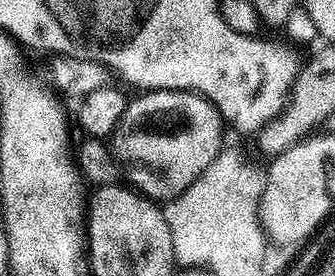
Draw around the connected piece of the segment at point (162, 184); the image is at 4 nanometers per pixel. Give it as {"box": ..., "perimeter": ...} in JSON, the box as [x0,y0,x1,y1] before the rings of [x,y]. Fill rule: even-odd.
{"box":[111,91,223,201],"perimeter":[[[145,91],[138,95],[141,95],[138,99],[130,98],[126,102],[123,117],[111,136],[111,151],[123,168],[124,178],[129,178],[128,182],[140,194],[154,201],[168,201],[181,195],[203,173],[203,169],[215,161],[223,149],[223,120],[219,112],[195,91]]]}

